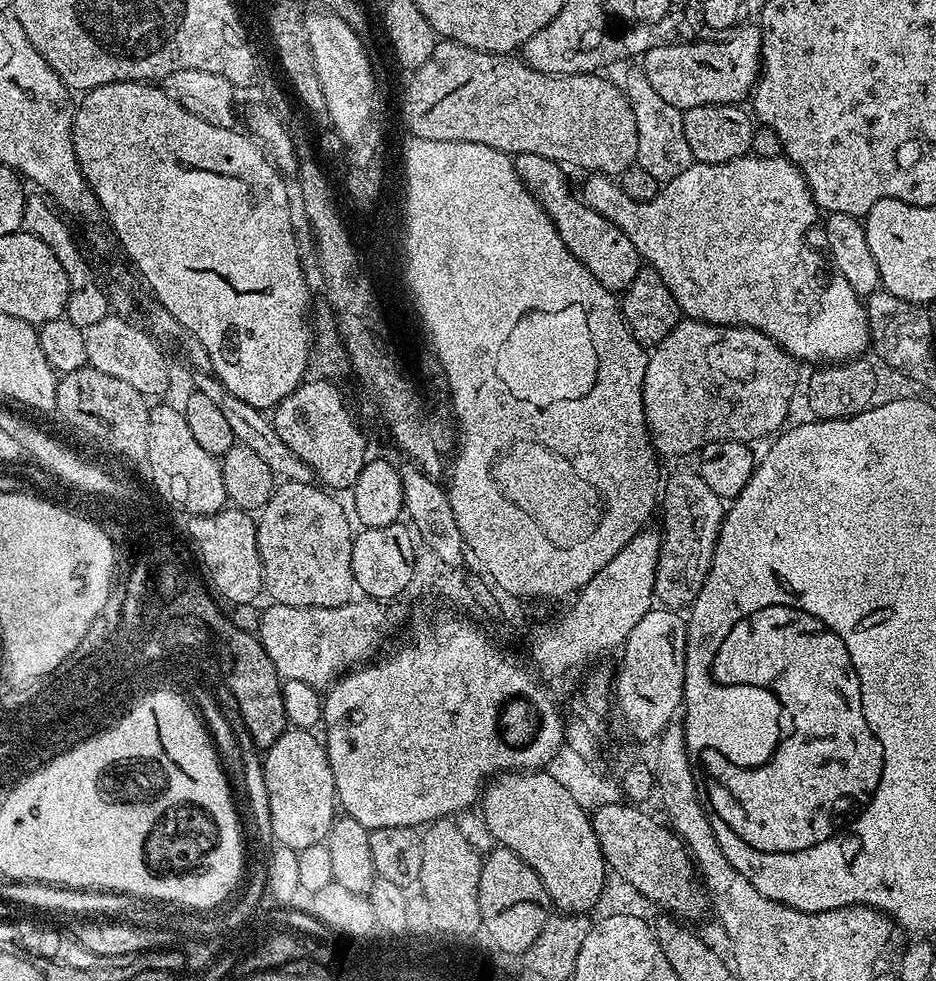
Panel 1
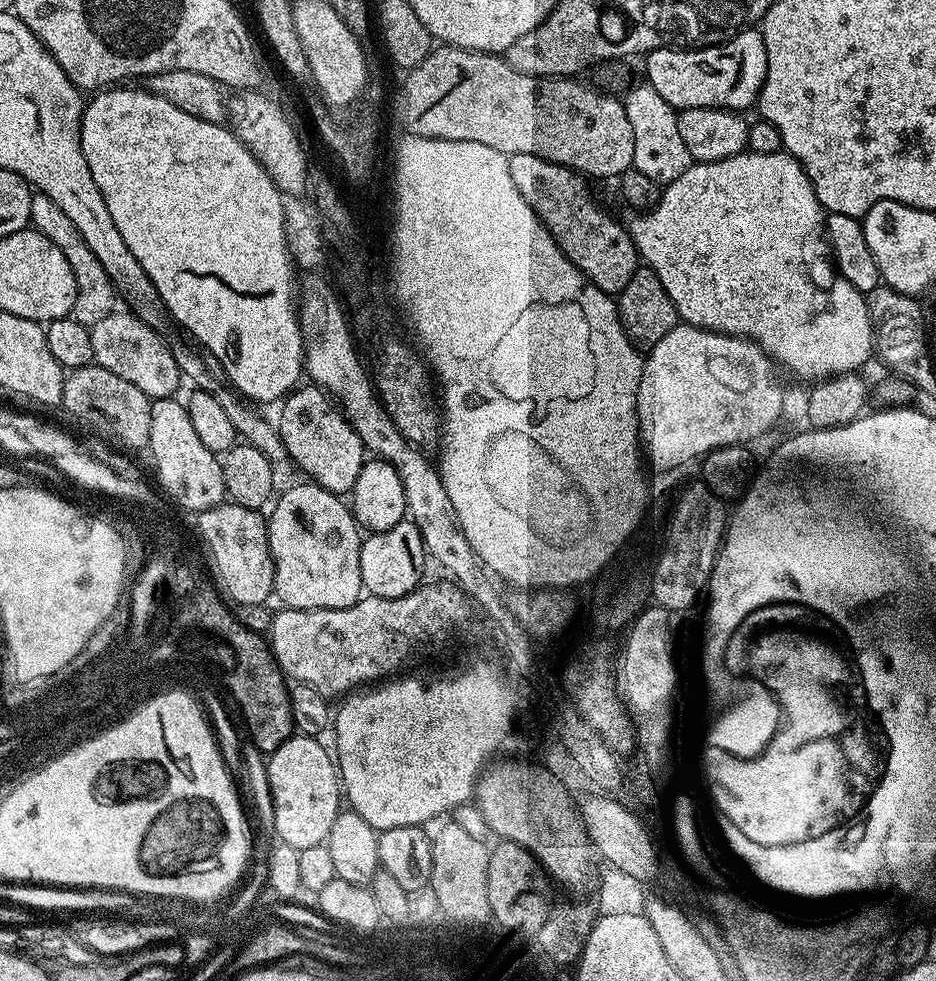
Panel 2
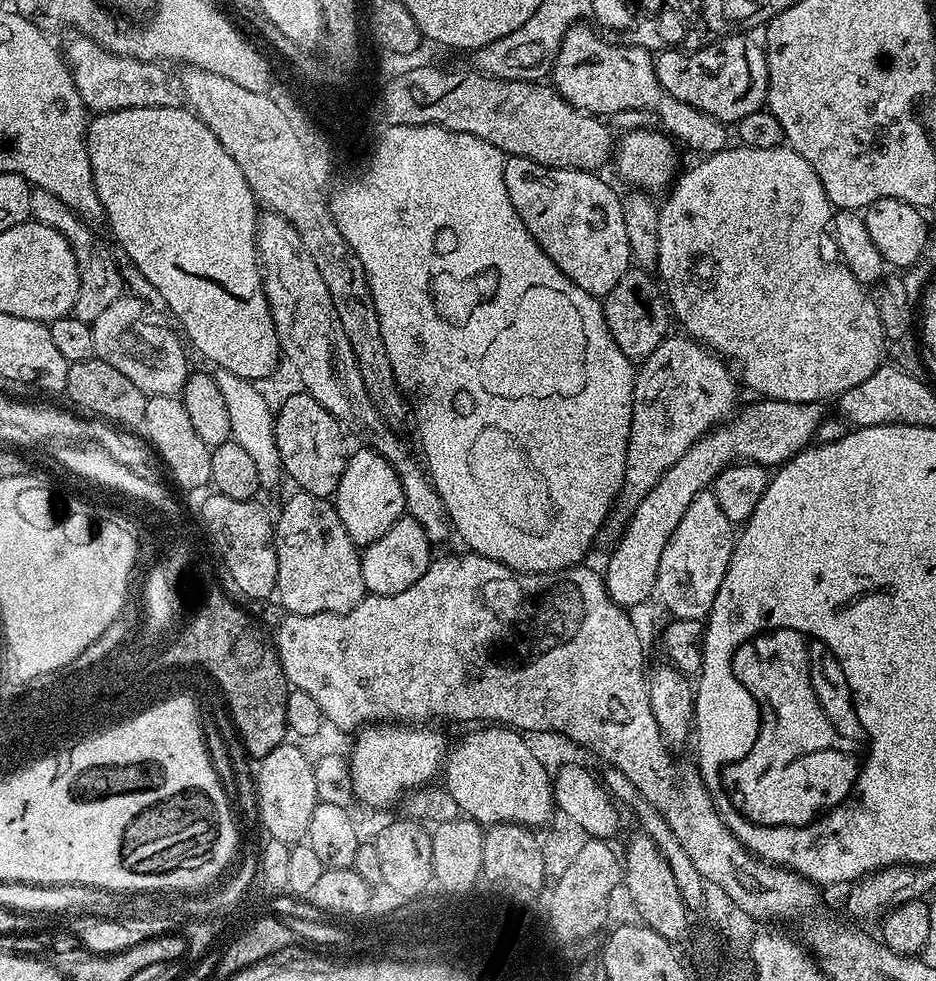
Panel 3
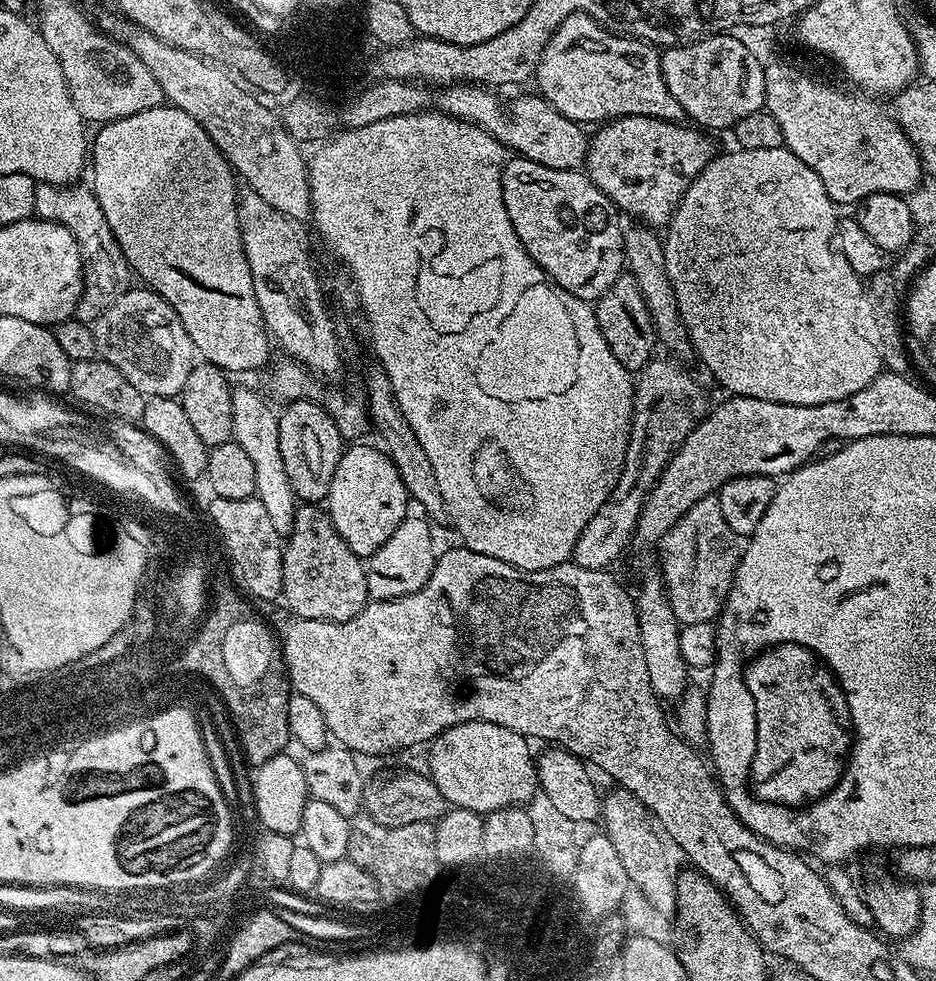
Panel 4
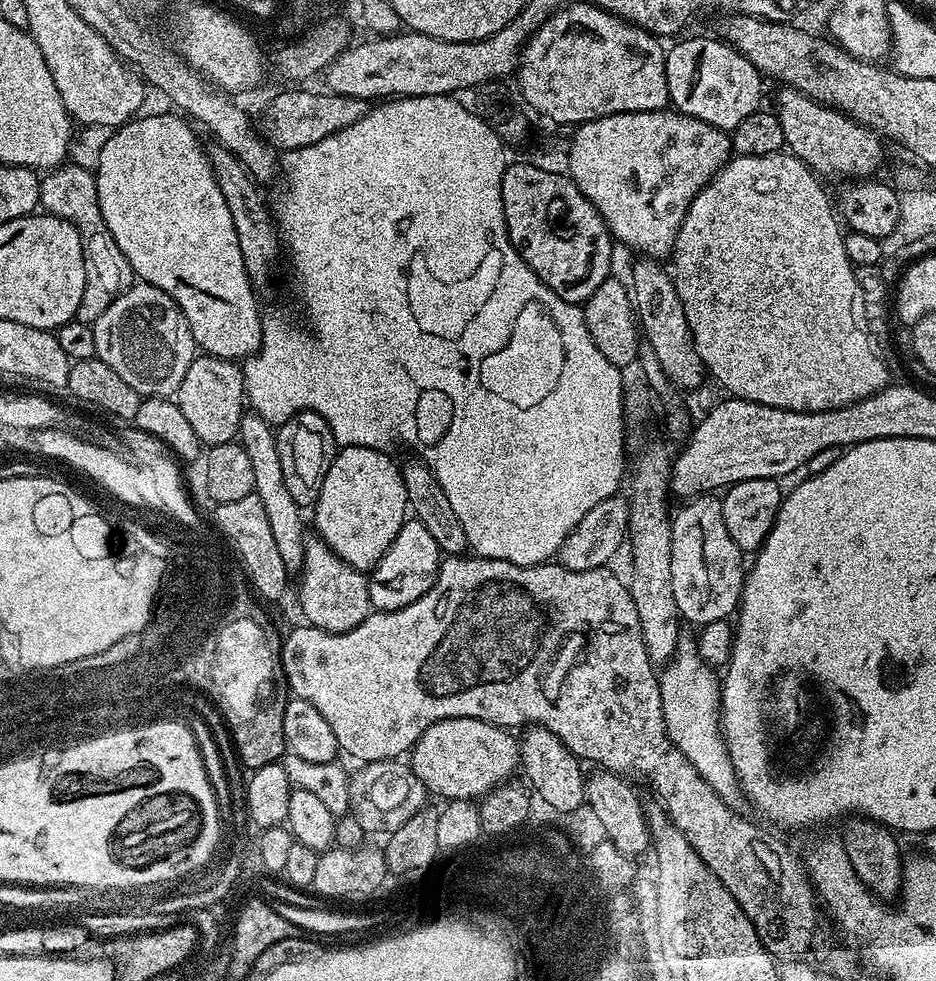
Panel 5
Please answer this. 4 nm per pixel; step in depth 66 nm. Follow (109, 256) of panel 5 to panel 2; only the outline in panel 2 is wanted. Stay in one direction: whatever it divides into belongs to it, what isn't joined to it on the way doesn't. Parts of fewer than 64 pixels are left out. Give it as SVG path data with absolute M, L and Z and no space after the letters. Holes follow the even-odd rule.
M33 191L30 198L30 224L36 231L50 238L50 242L54 242L54 246L58 246L58 250L66 254L66 262L70 262L76 283L76 297L70 313L72 319L89 326L102 322L102 318L109 316L117 307L116 288L110 282L110 274L106 274L102 262L98 262L94 250L86 246L86 238L78 234L78 226L70 222L70 217L51 198L46 198L46 194L37 191Z

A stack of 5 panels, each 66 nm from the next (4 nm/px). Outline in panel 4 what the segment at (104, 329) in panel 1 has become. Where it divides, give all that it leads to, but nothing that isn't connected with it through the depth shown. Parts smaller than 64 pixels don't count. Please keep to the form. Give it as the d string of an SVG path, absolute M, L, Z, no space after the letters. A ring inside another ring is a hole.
M147 286L136 287L129 287L128 292L122 294L122 298L118 298L118 302L114 302L114 306L110 306L110 310L102 314L102 318L96 320L94 327L99 359L110 362L110 366L120 371L130 381L130 386L134 386L134 390L138 390L146 398L179 397L181 390L186 386L186 378L194 367L192 339L190 334L186 334L186 326L182 326L182 318L178 318L174 306L170 306L166 298L162 298Z

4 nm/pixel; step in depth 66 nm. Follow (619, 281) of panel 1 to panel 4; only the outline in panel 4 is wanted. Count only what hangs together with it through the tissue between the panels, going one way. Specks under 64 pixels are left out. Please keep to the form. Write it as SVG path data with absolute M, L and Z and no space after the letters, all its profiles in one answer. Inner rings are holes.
M516 156L505 163L502 174L500 175L500 181L502 182L502 202L506 202L506 214L514 226L514 234L518 234L518 238L526 250L526 254L530 254L530 258L534 258L534 262L538 262L538 266L542 266L542 270L547 274L549 280L552 280L558 286L562 286L562 290L574 294L574 298L582 298L589 302L599 300L601 294L625 271L624 228L622 227L622 223L620 224L622 216L616 205L612 204L610 200L602 194L602 190L598 190L598 186L594 186L592 179L583 171L573 170L571 168L558 170L550 166L542 166L538 162L526 159L524 156Z

